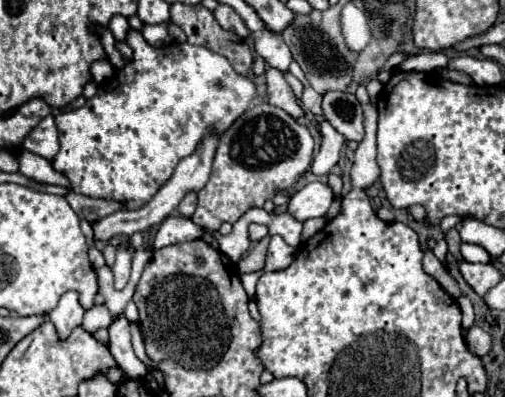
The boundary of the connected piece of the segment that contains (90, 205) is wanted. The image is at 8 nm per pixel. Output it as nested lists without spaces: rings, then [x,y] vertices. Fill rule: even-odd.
[[[69,191],[65,195],[65,199],[69,201],[69,205],[73,207],[73,211],[89,221],[89,223],[95,223],[111,213],[115,213],[117,209],[121,209],[121,203],[115,203],[115,201],[105,201],[105,199],[93,199],[93,197],[87,197],[87,195],[79,195],[79,193],[73,193]]]

